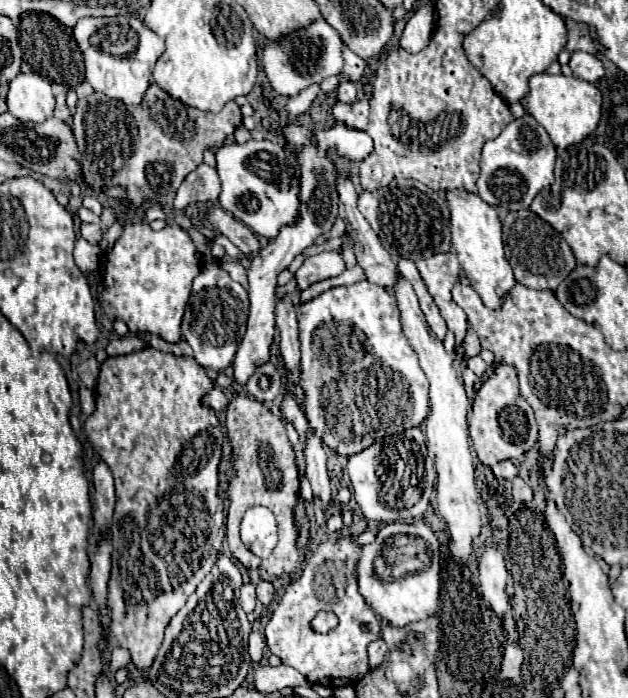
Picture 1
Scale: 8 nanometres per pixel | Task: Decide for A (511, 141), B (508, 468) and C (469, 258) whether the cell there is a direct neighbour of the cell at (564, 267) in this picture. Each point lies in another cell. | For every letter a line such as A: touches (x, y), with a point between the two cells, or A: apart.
A: touches (517, 210)
B: apart
C: touches (504, 252)

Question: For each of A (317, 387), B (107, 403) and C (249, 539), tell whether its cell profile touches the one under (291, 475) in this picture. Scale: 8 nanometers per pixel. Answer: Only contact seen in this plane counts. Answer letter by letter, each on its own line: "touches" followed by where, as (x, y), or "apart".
A: apart
B: touches (225, 523)
C: touches (241, 521)

